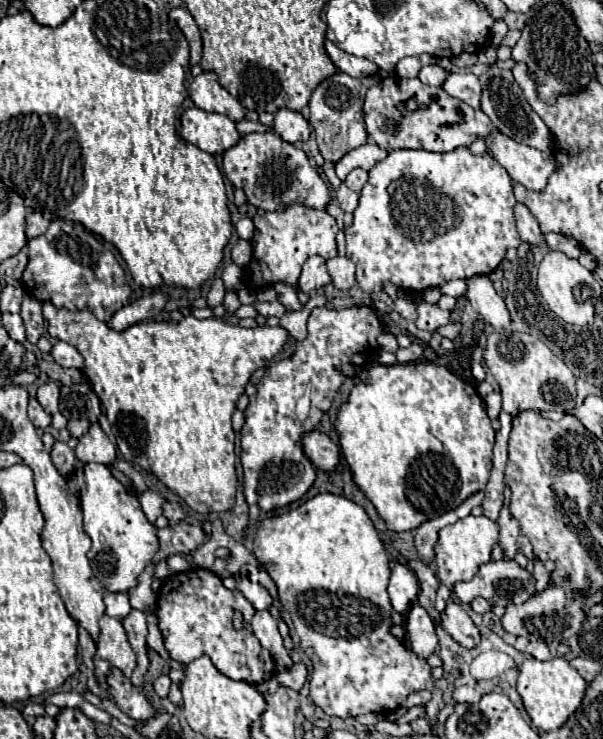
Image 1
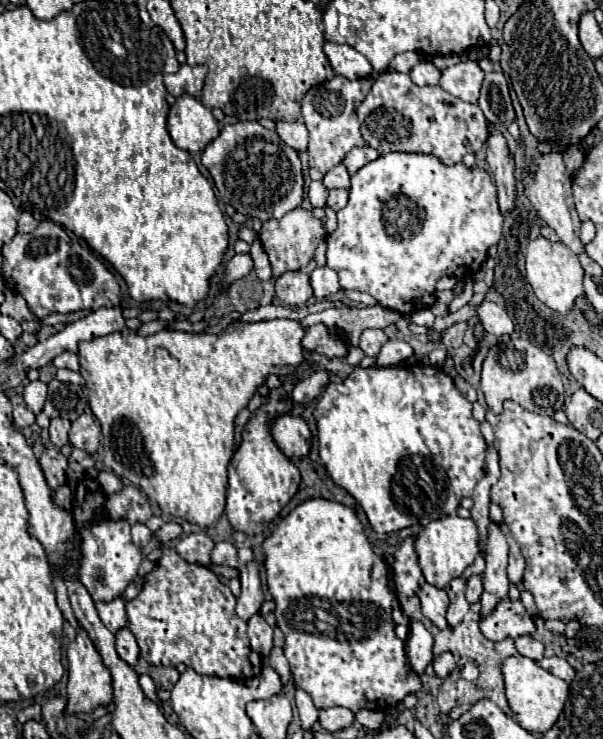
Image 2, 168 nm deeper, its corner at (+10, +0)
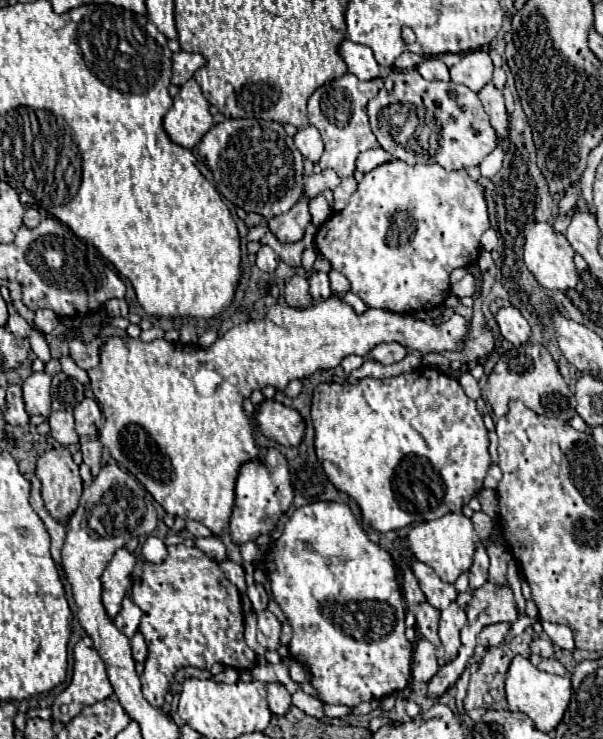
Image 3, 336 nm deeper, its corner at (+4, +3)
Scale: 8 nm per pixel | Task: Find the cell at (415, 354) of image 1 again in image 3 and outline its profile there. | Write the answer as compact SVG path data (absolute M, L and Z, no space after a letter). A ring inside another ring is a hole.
M389 342L389 344L379 344L371 350L371 354L367 358L379 362L379 364L395 364L399 360L403 360L407 356L405 346L399 346L397 342Z

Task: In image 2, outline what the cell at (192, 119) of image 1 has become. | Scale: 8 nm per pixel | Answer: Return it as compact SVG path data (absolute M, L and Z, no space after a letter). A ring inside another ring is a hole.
M189 95L179 97L171 107L167 129L173 143L189 153L203 151L209 141L217 139L221 133L219 121L213 117L211 109Z

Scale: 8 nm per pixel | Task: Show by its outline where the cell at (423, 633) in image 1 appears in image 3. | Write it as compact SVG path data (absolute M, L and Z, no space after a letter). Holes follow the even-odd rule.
M421 638L413 652L413 664L411 664L411 676L417 682L429 682L439 670L435 648L431 642Z

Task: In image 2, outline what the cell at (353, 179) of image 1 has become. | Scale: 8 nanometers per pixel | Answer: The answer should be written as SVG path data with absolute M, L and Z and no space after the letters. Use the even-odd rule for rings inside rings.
M337 165L335 169L331 169L325 177L323 183L327 189L350 189L350 175L345 169L345 165Z

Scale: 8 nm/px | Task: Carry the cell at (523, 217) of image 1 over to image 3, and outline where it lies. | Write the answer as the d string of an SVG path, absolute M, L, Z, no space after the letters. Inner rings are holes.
M489 82L487 86L483 86L483 90L479 90L479 98L483 102L485 112L491 118L491 126L495 128L497 136L507 136L507 112L501 90L495 88L493 82Z

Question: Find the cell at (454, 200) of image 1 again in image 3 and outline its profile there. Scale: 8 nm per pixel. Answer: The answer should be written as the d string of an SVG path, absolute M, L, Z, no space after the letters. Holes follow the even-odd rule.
M393 160L365 174L349 204L341 212L333 212L321 224L321 230L317 228L315 244L319 254L331 262L333 270L341 272L349 280L351 292L367 306L413 314L445 302L449 296L451 270L459 266L467 268L477 262L479 238L487 228L489 216L483 188L479 188L479 184L473 182L465 170L447 172L439 164L409 166L401 160Z

